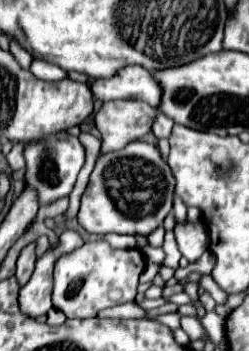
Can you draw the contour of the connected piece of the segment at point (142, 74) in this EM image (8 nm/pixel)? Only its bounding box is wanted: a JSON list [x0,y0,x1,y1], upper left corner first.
[91,66,163,108]

